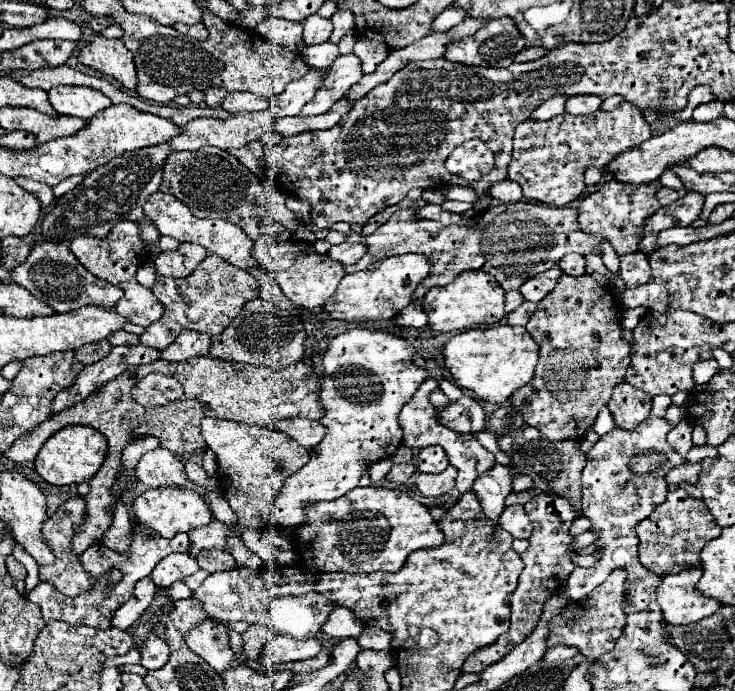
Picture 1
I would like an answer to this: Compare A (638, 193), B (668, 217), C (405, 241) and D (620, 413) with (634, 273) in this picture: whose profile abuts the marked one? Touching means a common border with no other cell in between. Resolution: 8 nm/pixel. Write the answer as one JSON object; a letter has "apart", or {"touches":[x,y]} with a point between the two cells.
{"A":{"touches":[628,253]},"B":{"touches":[644,252]},"C":{"touches":[618,265]},"D":"apart"}

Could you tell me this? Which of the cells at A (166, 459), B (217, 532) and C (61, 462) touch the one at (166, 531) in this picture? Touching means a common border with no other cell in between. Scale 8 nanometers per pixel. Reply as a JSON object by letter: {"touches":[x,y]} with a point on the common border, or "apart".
{"A":{"touches":[168,486]},"B":{"touches":[201,526]},"C":"apart"}

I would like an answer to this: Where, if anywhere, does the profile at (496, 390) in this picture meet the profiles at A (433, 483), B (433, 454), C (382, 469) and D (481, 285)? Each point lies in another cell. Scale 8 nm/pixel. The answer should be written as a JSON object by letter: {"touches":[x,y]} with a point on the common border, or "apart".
{"A":"apart","B":"apart","C":"apart","D":{"touches":[473,328]}}

